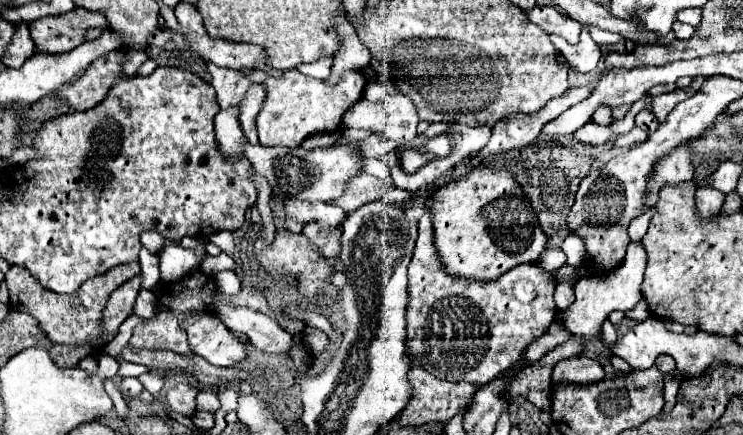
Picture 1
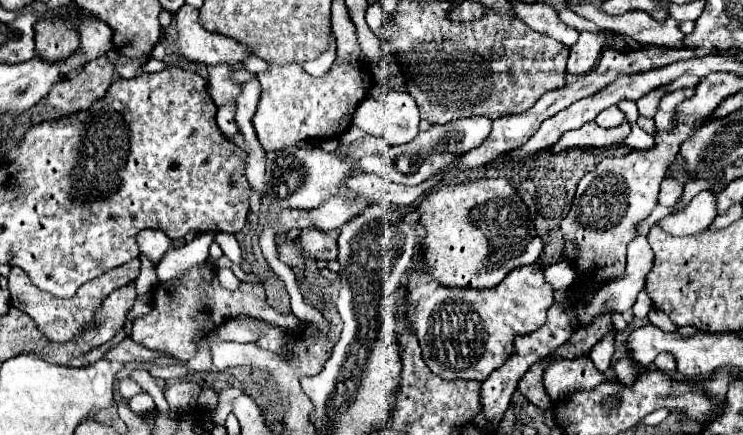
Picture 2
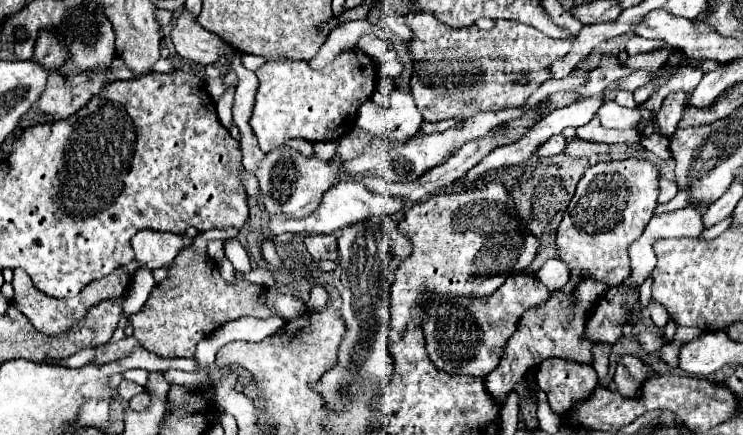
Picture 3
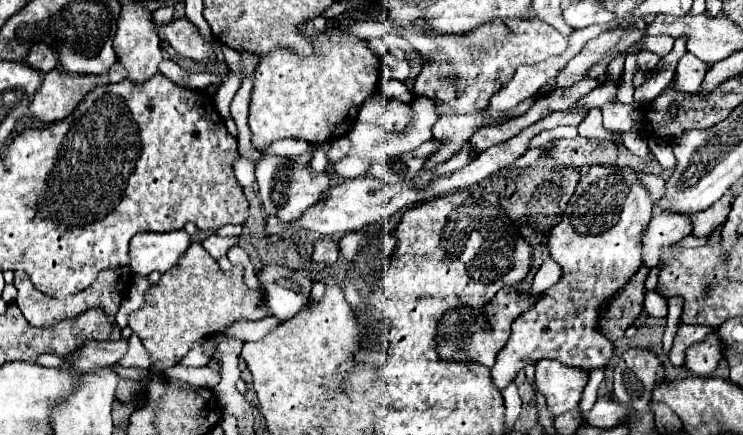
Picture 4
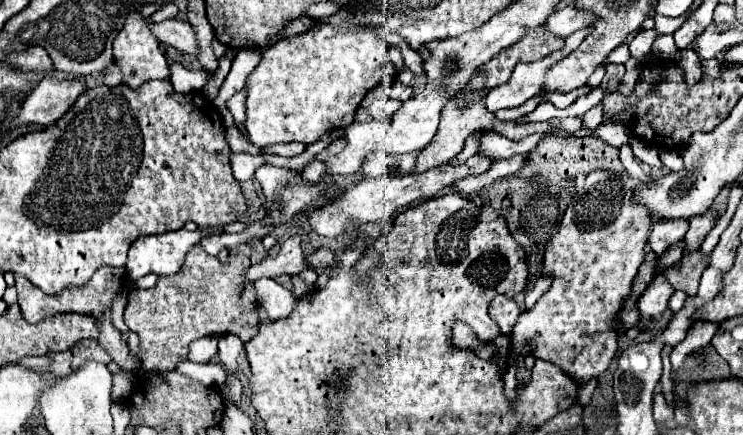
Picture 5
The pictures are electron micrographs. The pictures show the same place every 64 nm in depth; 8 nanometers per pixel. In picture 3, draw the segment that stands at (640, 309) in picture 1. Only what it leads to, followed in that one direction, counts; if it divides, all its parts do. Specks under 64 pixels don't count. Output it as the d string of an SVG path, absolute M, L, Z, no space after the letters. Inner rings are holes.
M650 274L639 289L639 296L640 296L639 309L641 310L646 308L648 302L652 298L651 294L652 282L653 282L653 276L652 274Z

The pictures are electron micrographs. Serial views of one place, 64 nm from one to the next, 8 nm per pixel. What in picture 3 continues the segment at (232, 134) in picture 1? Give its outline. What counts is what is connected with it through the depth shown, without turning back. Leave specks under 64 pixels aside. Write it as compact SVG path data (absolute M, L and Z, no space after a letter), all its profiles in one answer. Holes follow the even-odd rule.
M235 85L229 86L226 92L220 96L220 100L215 103L218 118L220 118L220 122L222 122L226 128L230 128L230 126L233 125L232 105L235 89Z

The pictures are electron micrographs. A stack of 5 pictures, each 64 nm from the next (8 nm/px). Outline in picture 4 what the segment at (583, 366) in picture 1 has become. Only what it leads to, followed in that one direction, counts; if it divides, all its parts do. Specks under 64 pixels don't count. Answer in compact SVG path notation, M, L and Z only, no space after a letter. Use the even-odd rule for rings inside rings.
M540 360L536 364L536 392L542 392L546 408L554 418L578 406L586 382L588 374L572 366L562 366L554 360Z

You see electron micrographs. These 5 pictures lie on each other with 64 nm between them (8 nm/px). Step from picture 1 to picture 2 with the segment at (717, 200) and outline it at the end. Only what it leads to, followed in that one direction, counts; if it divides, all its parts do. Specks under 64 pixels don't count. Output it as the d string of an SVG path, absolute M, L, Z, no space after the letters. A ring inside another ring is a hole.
M702 190L698 196L692 198L692 202L684 210L660 218L656 226L676 236L692 236L704 232L708 230L710 222L716 218L714 202L716 202L716 194L710 190Z

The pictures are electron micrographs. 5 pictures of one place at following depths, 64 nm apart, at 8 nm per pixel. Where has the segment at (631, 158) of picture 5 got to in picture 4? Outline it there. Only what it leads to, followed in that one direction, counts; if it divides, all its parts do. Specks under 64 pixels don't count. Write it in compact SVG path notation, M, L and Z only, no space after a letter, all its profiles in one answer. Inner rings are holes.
M638 170L636 174L640 176L642 186L648 190L648 194L650 194L654 200L658 200L658 198L664 194L664 180L662 180L660 176L654 176L654 174L648 174L648 172L642 172L642 170Z

